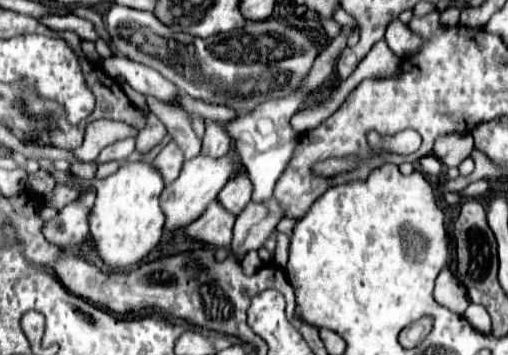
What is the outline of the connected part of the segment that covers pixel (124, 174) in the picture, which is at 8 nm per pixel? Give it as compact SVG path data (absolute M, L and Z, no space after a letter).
M124 163L114 175L108 175L102 181L94 179L92 185L96 189L96 203L88 221L100 259L112 269L128 269L140 263L162 237L166 219L160 207L164 189L162 175L158 175L158 169L152 163Z

